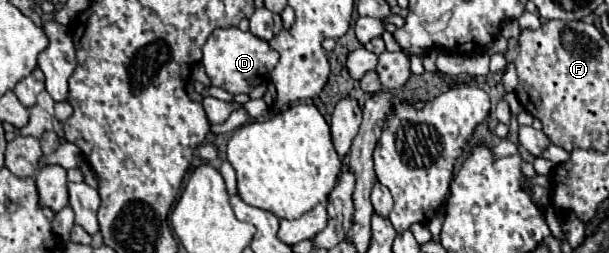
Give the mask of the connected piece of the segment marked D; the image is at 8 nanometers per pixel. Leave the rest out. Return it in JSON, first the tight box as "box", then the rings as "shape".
{"box":[202,26,280,94],"shape":[[[238,26],[216,28],[204,48],[202,48],[202,64],[212,82],[212,86],[222,88],[230,94],[250,94],[262,82],[268,82],[272,70],[276,68],[280,56],[278,52],[262,38],[254,36],[250,30],[242,32]]]}

